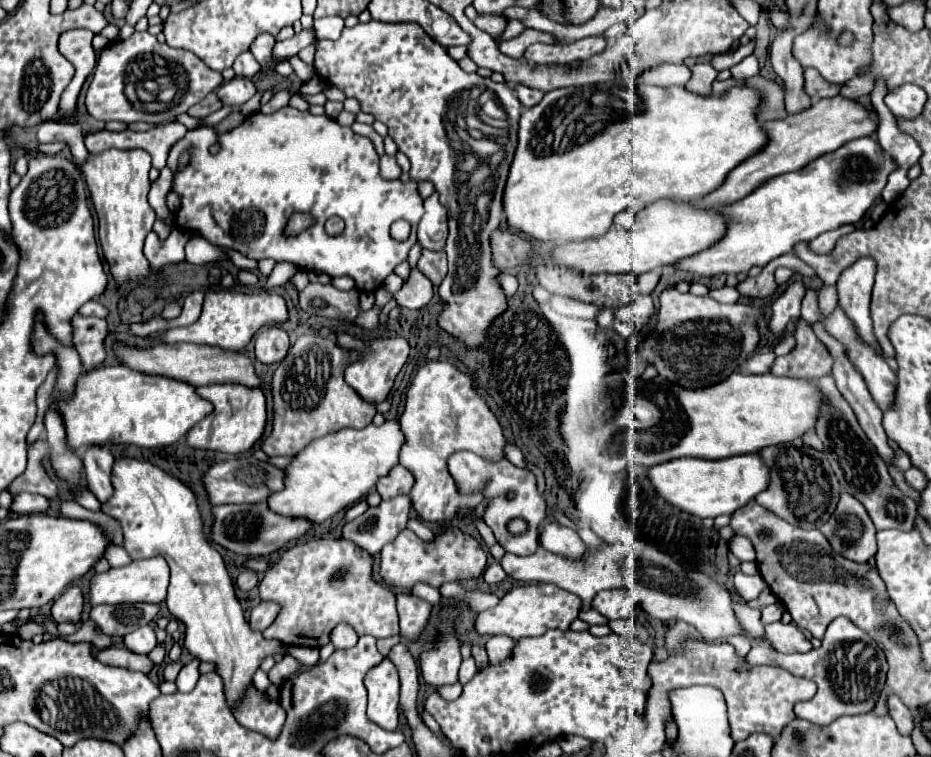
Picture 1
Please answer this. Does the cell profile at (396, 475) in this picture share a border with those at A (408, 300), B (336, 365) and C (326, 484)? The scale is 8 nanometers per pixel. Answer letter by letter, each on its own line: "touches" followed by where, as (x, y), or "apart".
A: apart
B: apart
C: touches (386, 475)

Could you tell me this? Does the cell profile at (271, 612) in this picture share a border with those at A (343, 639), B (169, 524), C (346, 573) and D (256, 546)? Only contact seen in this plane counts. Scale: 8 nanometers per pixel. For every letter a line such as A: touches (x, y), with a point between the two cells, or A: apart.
A: apart
B: touches (252, 628)
C: touches (277, 614)
D: apart

